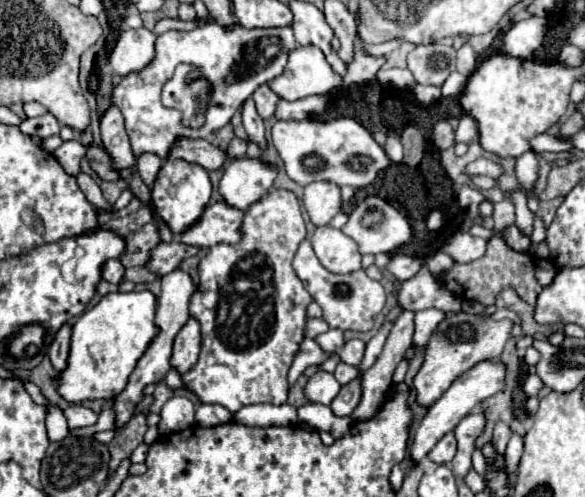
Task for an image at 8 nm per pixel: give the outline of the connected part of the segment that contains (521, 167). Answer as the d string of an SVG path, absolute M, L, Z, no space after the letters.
M527 151L523 153L519 159L517 159L517 177L519 177L519 183L529 189L533 187L535 179L537 179L537 153L535 151Z

